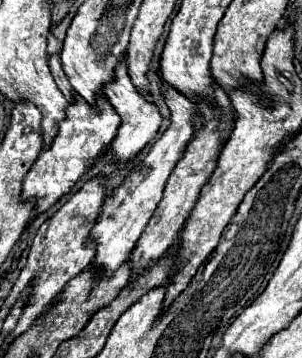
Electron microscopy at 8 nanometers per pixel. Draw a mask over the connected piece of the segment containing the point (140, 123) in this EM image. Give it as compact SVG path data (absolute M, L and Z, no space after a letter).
M120 65L120 73L116 73L116 85L112 85L112 89L108 89L106 97L108 97L110 105L114 107L114 111L122 119L122 123L118 127L118 133L116 133L116 137L110 145L110 151L114 155L114 163L118 165L118 169L122 169L126 163L130 163L154 139L154 135L158 133L158 127L162 123L162 115L158 113L156 105L150 99L142 97L138 93L138 89L132 85L132 81L126 73L126 65Z

